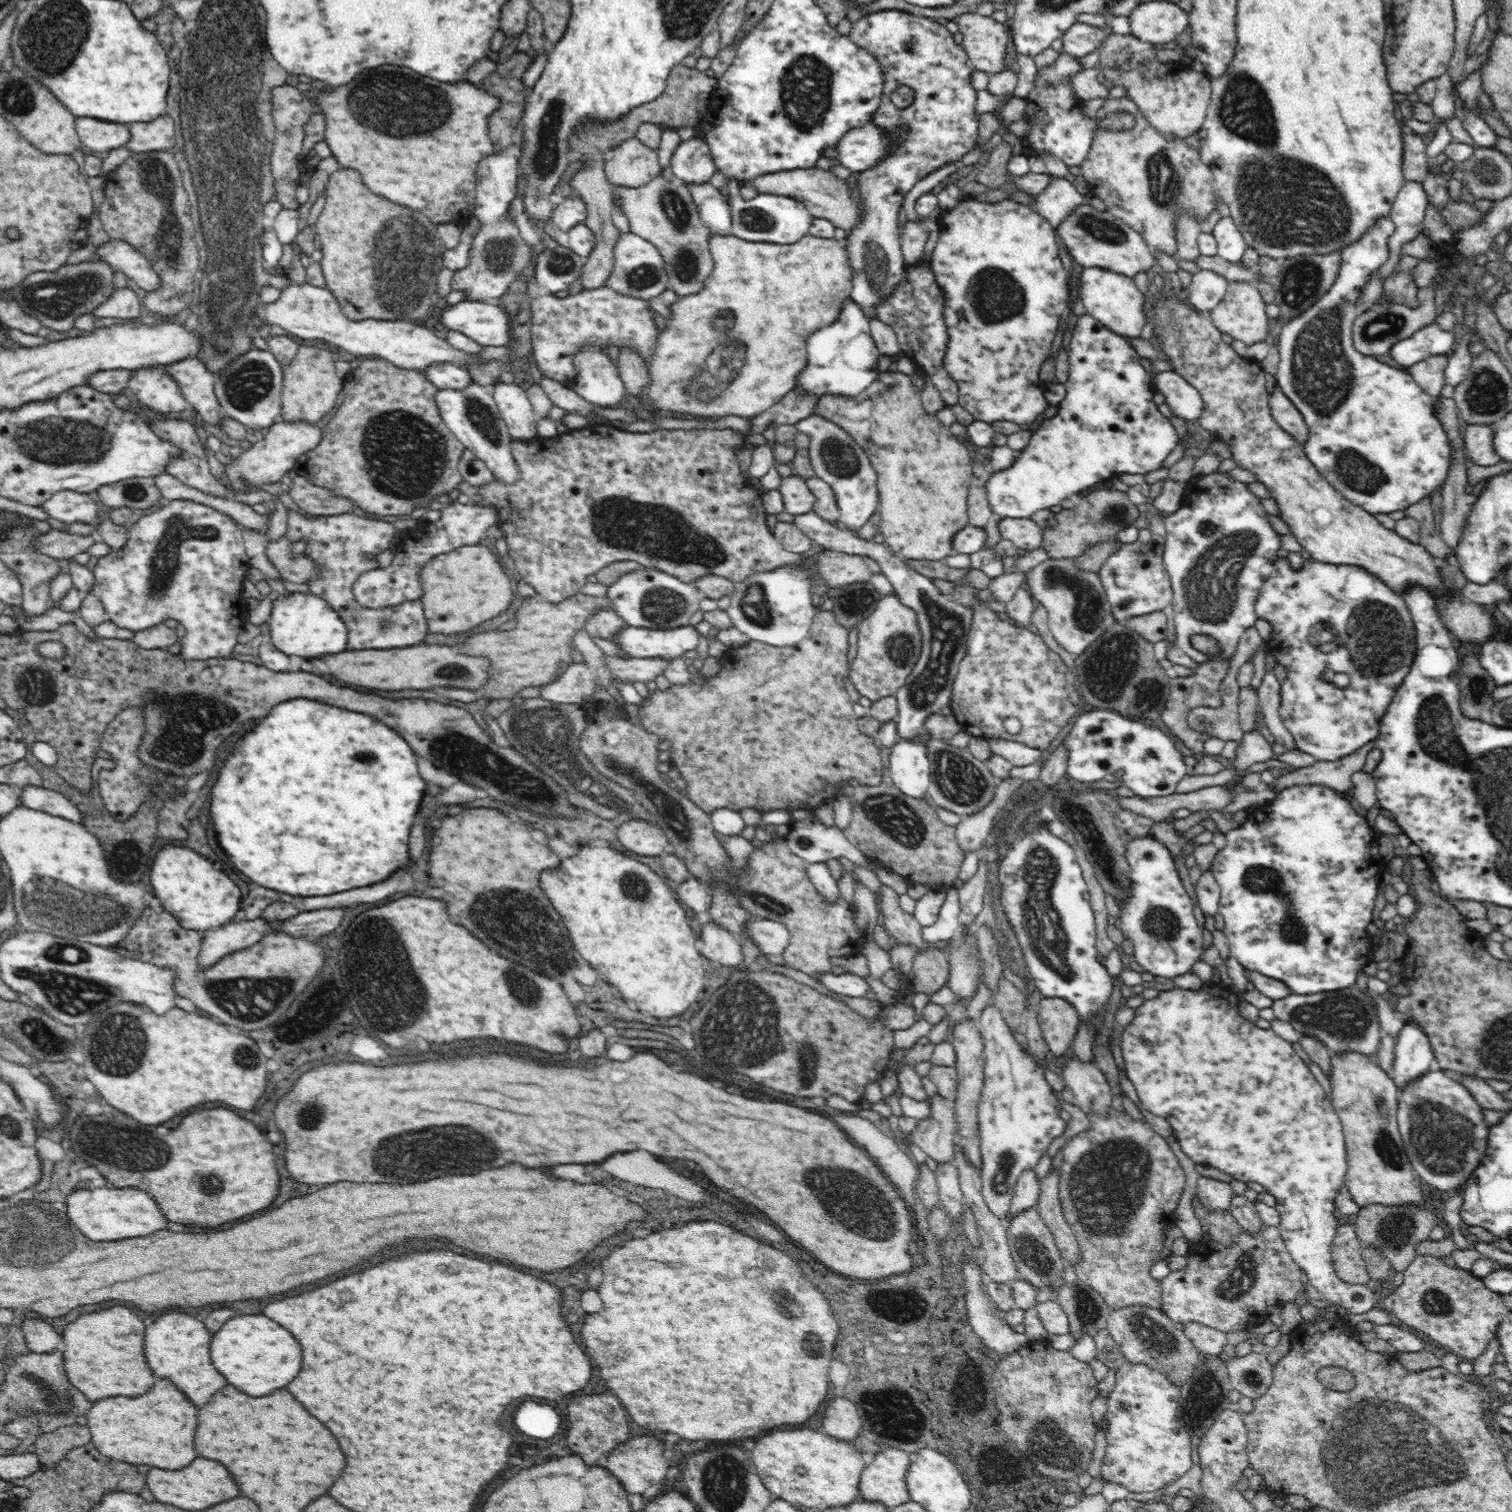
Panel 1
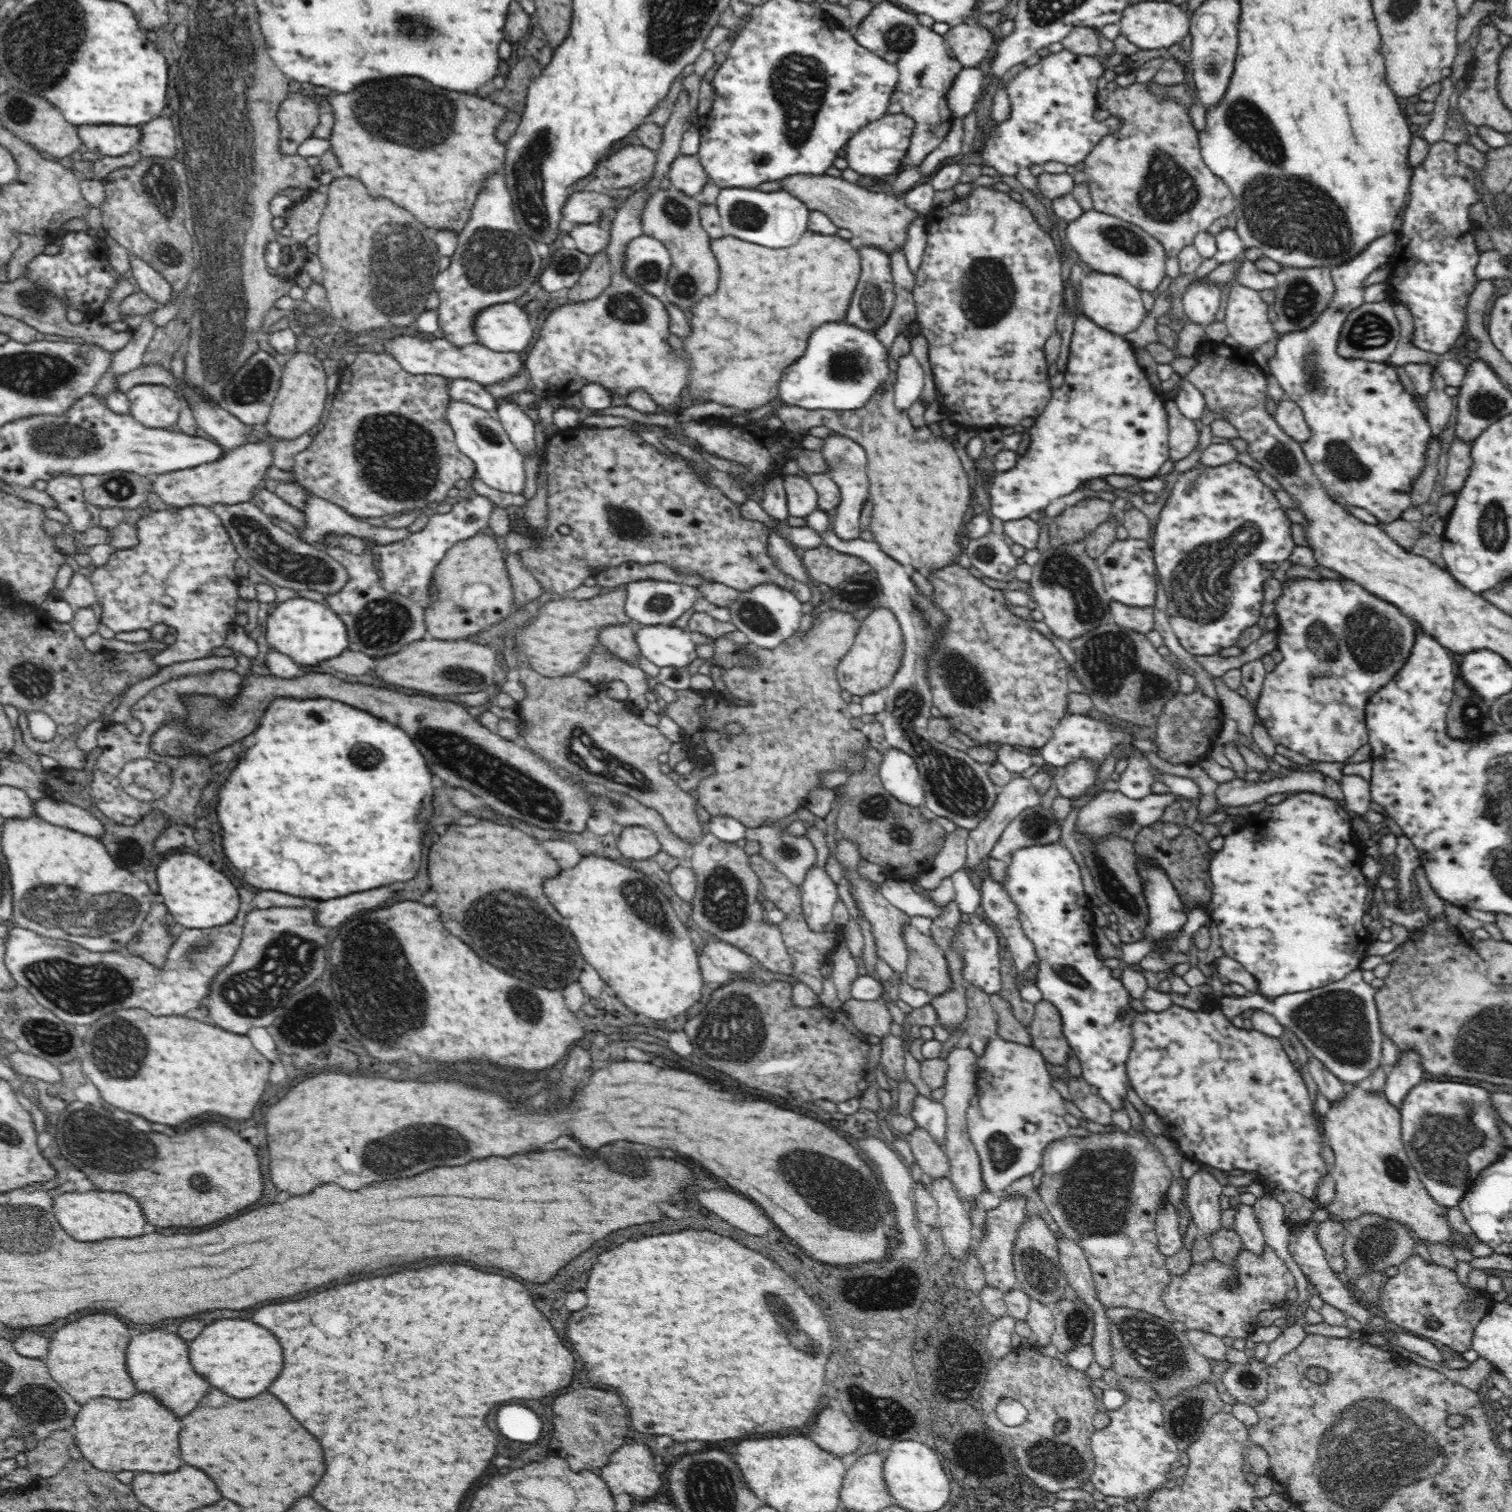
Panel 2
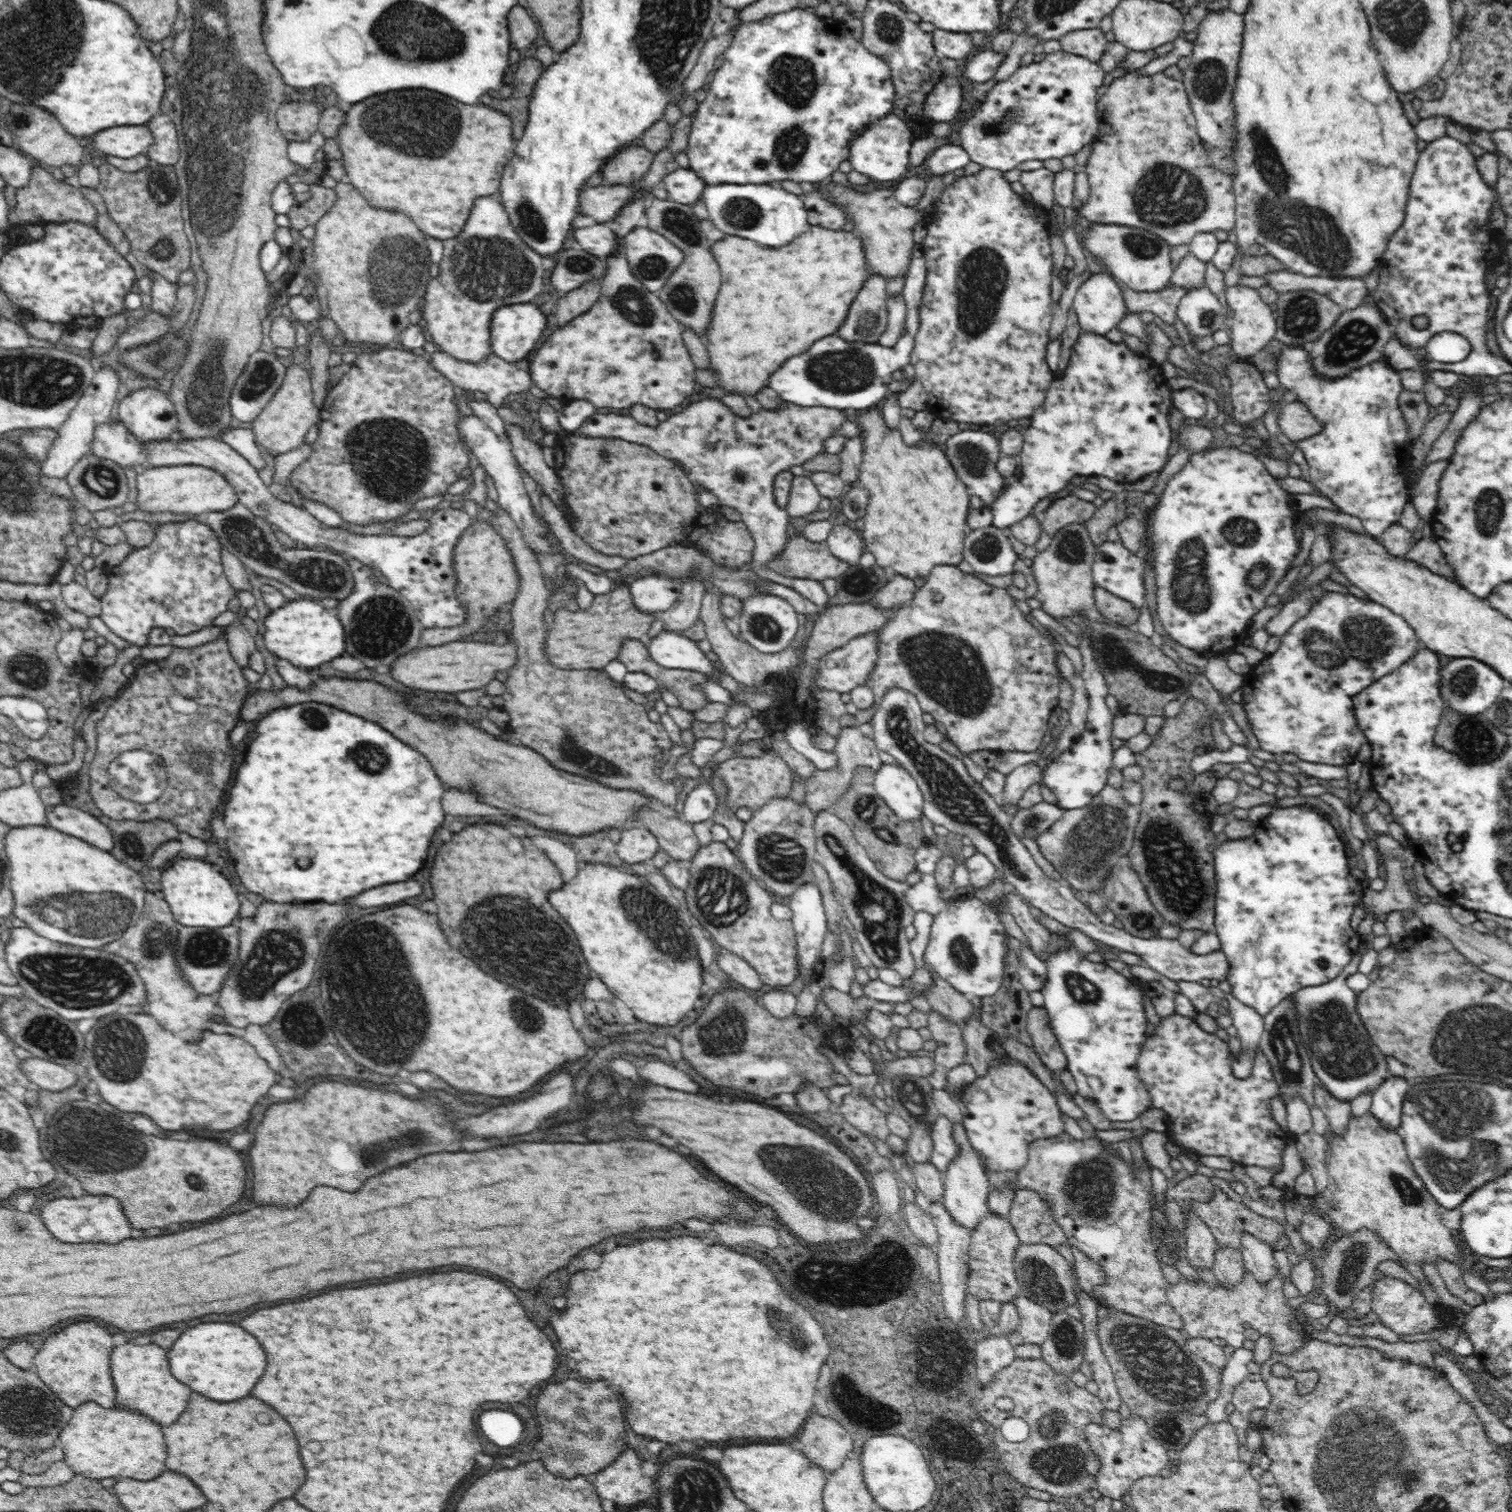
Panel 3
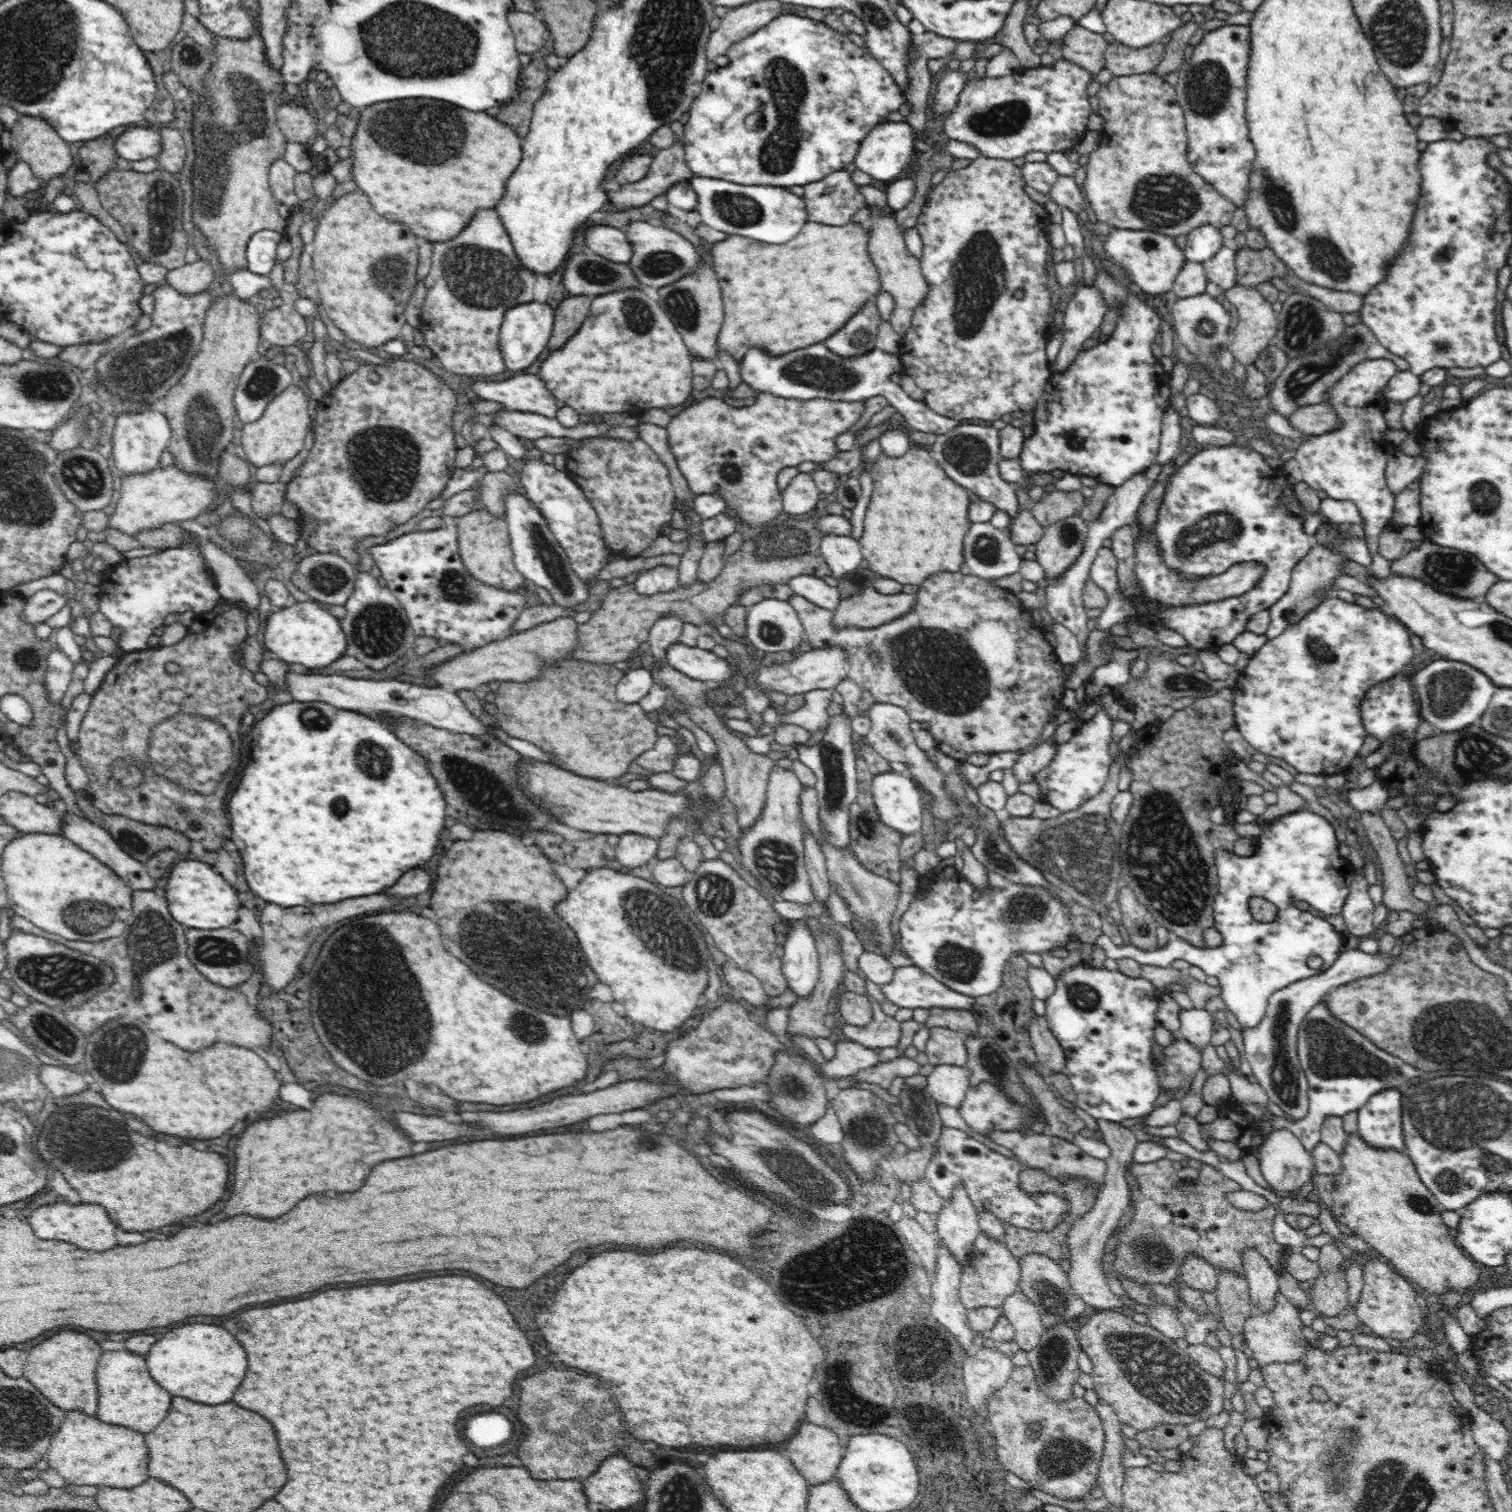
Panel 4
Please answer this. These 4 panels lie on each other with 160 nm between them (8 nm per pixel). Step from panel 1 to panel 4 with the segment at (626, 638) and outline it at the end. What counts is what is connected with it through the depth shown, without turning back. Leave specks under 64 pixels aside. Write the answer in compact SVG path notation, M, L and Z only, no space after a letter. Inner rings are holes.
M678 642L671 644L665 650L665 655L665 662L675 670L686 674L686 677L714 683L722 683L733 678L734 665L710 650Z

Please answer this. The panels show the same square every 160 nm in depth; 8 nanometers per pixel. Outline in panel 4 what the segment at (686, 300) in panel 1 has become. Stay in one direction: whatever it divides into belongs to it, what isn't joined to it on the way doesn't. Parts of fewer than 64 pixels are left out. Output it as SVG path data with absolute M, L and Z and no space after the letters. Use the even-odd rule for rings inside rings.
M806 222L798 238L782 246L754 242L740 235L728 235L724 242L710 244L710 258L714 260L724 300L724 324L717 339L718 349L725 350L740 363L750 346L766 346L770 354L786 354L798 348L808 348L838 332L866 300L876 298L882 291L878 269L866 250L868 246L867 226L853 222L846 226Z

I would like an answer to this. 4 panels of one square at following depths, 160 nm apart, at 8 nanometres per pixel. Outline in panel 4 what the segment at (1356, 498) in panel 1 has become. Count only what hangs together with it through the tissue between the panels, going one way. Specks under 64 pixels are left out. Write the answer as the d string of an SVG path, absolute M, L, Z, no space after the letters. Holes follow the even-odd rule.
M1378 358L1362 360L1355 364L1353 372L1345 374L1333 384L1325 394L1323 404L1333 406L1340 414L1341 428L1318 436L1307 436L1296 447L1293 458L1298 461L1303 474L1303 481L1317 491L1322 490L1328 498L1353 502L1361 512L1364 533L1368 549L1372 556L1369 567L1371 574L1377 578L1393 576L1390 566L1392 561L1383 558L1379 553L1380 534L1391 527L1391 515L1394 514L1396 493L1390 491L1386 483L1386 458L1394 452L1392 443L1386 441L1386 430L1389 429L1382 416L1374 420L1366 413L1366 408L1378 400L1383 400L1384 388L1388 380L1398 372L1396 364L1389 359Z

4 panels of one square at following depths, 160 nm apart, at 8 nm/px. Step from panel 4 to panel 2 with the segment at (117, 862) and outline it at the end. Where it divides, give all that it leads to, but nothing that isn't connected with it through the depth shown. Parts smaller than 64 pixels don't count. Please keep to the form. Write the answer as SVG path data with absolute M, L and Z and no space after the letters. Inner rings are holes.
M50 796L33 802L39 818L50 824L98 838L104 832L103 824L78 805L55 800Z

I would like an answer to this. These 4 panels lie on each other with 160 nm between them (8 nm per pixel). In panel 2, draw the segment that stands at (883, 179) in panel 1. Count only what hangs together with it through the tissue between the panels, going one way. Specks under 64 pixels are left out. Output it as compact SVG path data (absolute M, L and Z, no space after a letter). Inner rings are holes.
M880 2L868 14L865 24L859 29L854 28L854 38L869 52L876 54L878 57L885 59L886 62L894 64L898 68L899 80L896 84L892 98L887 108L887 113L906 115L911 121L915 122L912 137L906 160L901 162L897 172L900 172L904 166L920 166L922 161L932 150L940 146L940 142L949 134L953 124L953 113L948 105L947 95L954 83L955 77L964 67L955 59L950 58L947 54L947 45L944 42L944 36L937 34L932 27L922 25L915 14L902 10L890 2ZM857 245L857 251L861 255L861 275L858 277L846 320L859 330L874 332L888 320L894 304L895 294L890 264L888 264L888 257L884 256L882 249L876 249L870 245Z

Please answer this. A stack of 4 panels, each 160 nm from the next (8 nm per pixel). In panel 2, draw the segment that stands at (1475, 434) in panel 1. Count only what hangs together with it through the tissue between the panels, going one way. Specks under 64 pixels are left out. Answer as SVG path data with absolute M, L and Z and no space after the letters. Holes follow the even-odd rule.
M1455 439L1448 452L1448 466L1443 480L1444 494L1455 492L1470 474L1470 441Z

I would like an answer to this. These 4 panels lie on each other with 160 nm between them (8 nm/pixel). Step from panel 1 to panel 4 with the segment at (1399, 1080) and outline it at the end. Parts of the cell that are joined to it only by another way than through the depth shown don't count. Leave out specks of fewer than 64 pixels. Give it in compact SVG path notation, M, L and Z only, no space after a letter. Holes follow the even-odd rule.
M1384 1090L1374 1094L1358 1111L1360 1137L1381 1150L1396 1150L1406 1156L1406 1144L1402 1132L1403 1110L1398 1090Z

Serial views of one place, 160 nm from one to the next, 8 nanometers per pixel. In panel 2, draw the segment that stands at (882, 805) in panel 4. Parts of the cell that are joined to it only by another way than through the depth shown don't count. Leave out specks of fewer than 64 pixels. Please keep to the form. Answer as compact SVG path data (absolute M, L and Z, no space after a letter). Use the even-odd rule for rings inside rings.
M885 749L878 776L882 781L882 788L902 804L911 807L925 804L923 780L918 772L918 765L902 749Z

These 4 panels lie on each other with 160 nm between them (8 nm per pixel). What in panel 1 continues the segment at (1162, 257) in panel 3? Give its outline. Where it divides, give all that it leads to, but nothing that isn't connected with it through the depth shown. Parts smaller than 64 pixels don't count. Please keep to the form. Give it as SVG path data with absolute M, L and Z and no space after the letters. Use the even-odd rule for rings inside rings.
M1090 204L1076 206L1057 226L1056 233L1069 254L1086 269L1098 267L1133 278L1138 272L1146 273L1154 264L1158 266L1155 250L1138 231L1111 212L1097 210Z

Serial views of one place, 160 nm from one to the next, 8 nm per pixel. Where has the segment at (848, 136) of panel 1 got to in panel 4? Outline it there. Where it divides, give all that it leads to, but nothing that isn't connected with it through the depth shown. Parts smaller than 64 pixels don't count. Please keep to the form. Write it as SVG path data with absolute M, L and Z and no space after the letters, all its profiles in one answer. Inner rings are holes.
M886 121L876 126L864 138L853 162L858 170L870 174L876 180L895 180L898 174L904 172L910 162L910 156L916 151L912 145L913 136L913 129L907 122Z

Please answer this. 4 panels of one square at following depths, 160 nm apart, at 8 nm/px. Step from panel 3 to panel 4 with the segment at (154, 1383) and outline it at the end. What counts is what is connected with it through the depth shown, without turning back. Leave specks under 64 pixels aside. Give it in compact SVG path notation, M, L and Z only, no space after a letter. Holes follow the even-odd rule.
M128 1350L122 1352L104 1352L96 1370L95 1384L98 1385L98 1410L95 1416L106 1424L128 1426L138 1432L150 1432L162 1418L166 1418L166 1410L170 1410L172 1396L166 1390L154 1386L150 1382L150 1374L146 1374L144 1356L132 1354Z

